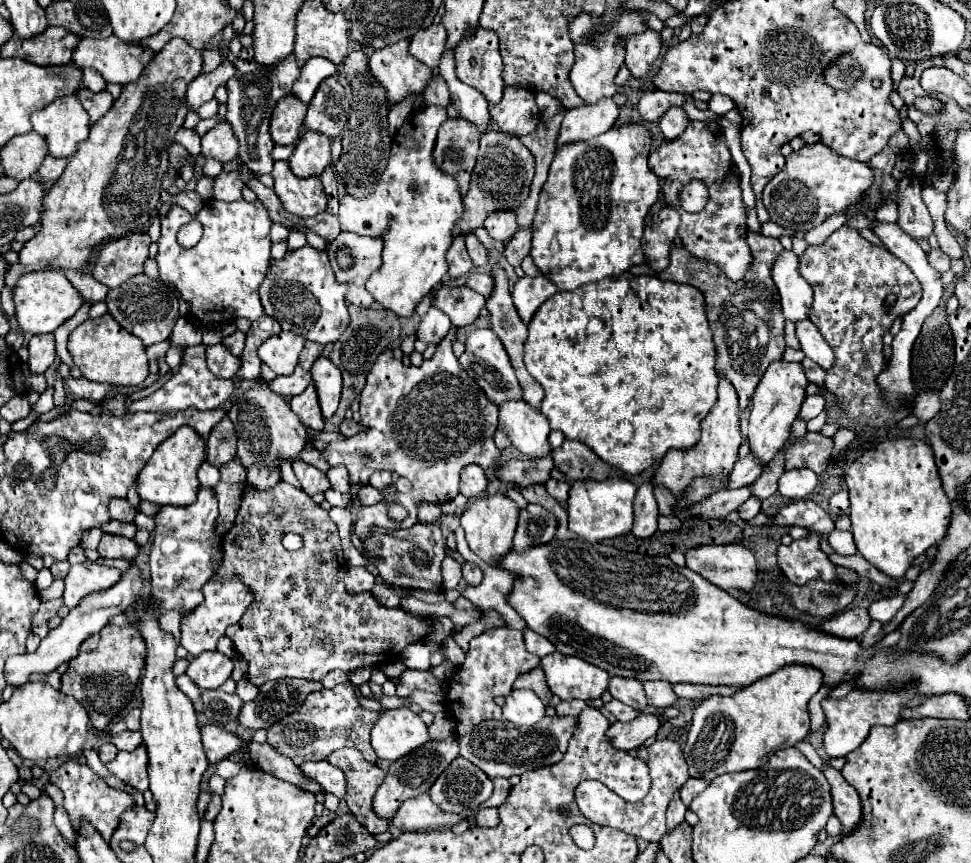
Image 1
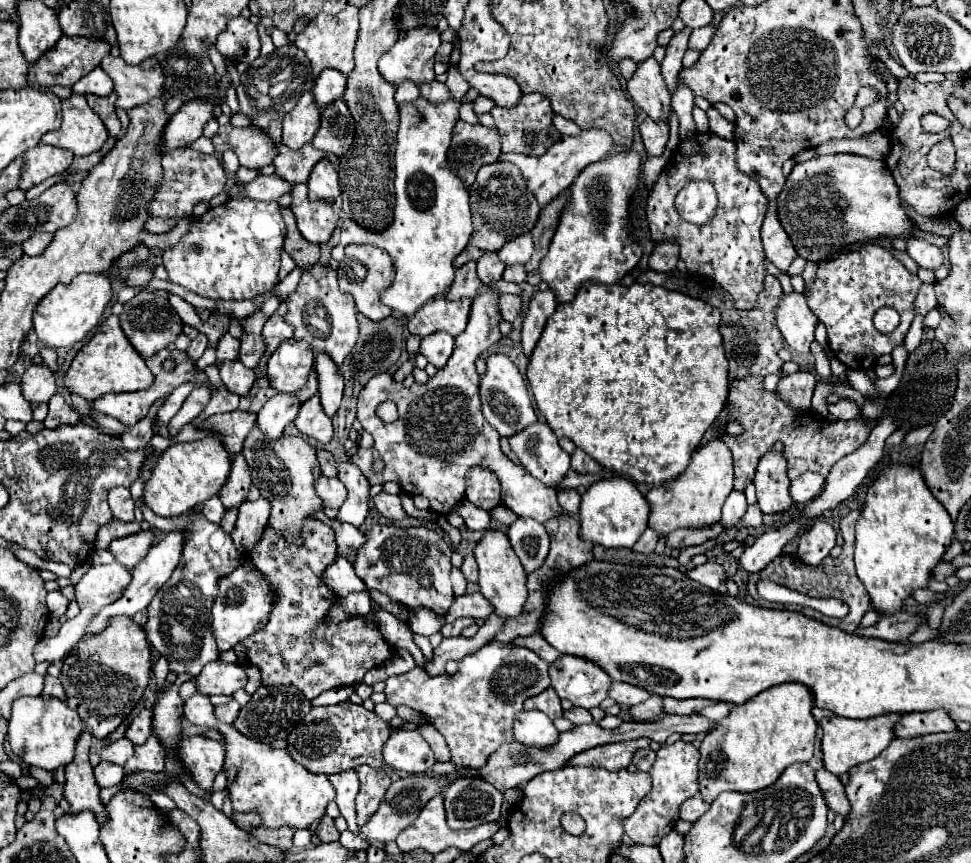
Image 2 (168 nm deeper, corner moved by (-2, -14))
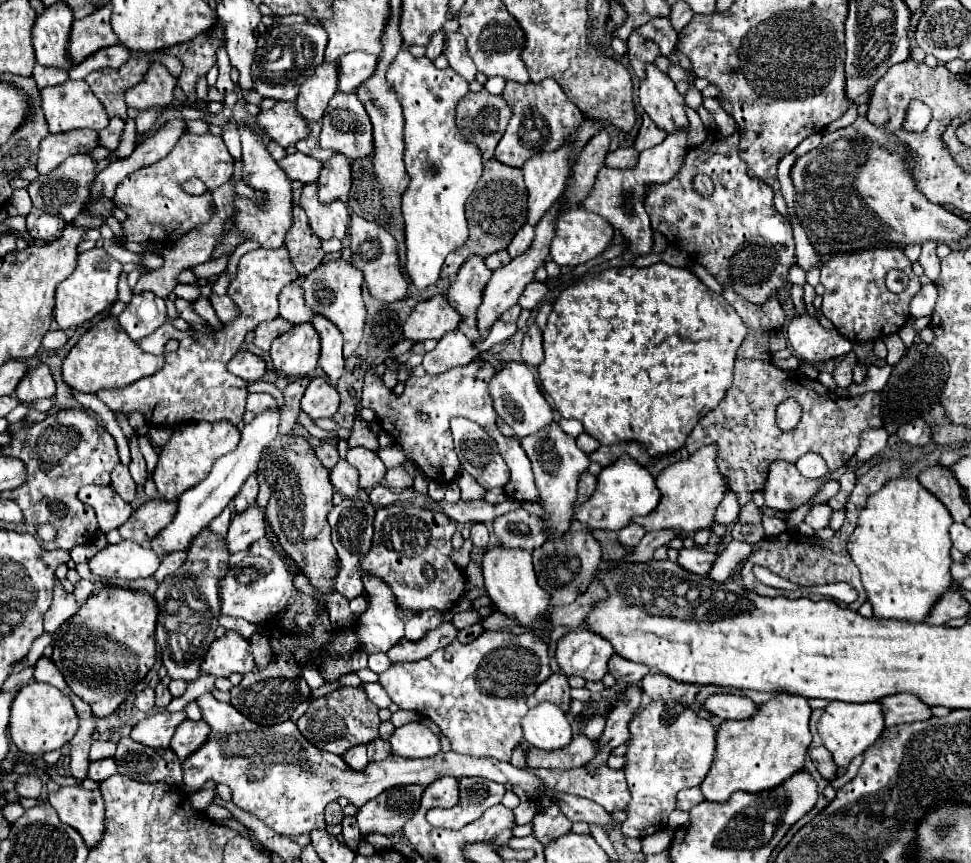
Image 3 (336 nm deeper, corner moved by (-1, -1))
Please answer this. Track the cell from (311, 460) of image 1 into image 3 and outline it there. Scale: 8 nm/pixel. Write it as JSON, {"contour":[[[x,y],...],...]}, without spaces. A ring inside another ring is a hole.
{"contour":[[[331,442],[319,444],[319,446],[315,448],[315,454],[317,454],[317,458],[325,464],[327,470],[331,470],[331,468],[339,462],[339,452],[337,452],[335,444],[331,444]]]}

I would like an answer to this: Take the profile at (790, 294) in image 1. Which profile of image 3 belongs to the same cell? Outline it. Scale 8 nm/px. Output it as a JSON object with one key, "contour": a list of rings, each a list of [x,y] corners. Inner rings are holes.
{"contour":[[[809,314],[791,320],[787,328],[787,338],[795,354],[805,360],[807,366],[817,366],[819,362],[845,356],[853,348],[853,342],[841,336],[839,330],[825,330]]]}

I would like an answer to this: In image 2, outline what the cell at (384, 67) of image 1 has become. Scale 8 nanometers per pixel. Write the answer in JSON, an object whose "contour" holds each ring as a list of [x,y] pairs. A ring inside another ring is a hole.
{"contour":[[[436,29],[412,31],[380,57],[380,75],[394,87],[400,87],[408,79],[418,87],[434,81],[434,55],[440,43],[442,39]]]}

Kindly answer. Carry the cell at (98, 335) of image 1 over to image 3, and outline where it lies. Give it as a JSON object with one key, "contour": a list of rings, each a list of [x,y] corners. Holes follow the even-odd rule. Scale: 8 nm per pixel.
{"contour":[[[105,316],[97,322],[89,332],[81,336],[81,340],[71,348],[63,362],[63,380],[81,392],[97,392],[103,388],[125,388],[145,376],[155,374],[163,368],[163,358],[143,352],[137,342],[133,342],[121,326],[117,326],[117,318]]]}

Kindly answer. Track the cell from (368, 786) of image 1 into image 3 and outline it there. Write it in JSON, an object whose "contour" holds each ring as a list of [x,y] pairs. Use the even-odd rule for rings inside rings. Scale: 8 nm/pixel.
{"contour":[[[373,740],[367,744],[367,752],[369,752],[369,760],[385,760],[391,754],[391,746],[387,740]]]}

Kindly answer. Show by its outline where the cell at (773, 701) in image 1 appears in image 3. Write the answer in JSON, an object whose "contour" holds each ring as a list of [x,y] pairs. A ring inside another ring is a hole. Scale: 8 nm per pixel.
{"contour":[[[781,694],[767,704],[759,706],[759,712],[749,720],[727,720],[717,730],[717,758],[699,786],[707,802],[725,802],[733,792],[767,792],[781,786],[793,774],[805,766],[805,754],[811,744],[809,732],[811,708],[807,698],[793,698]]]}

